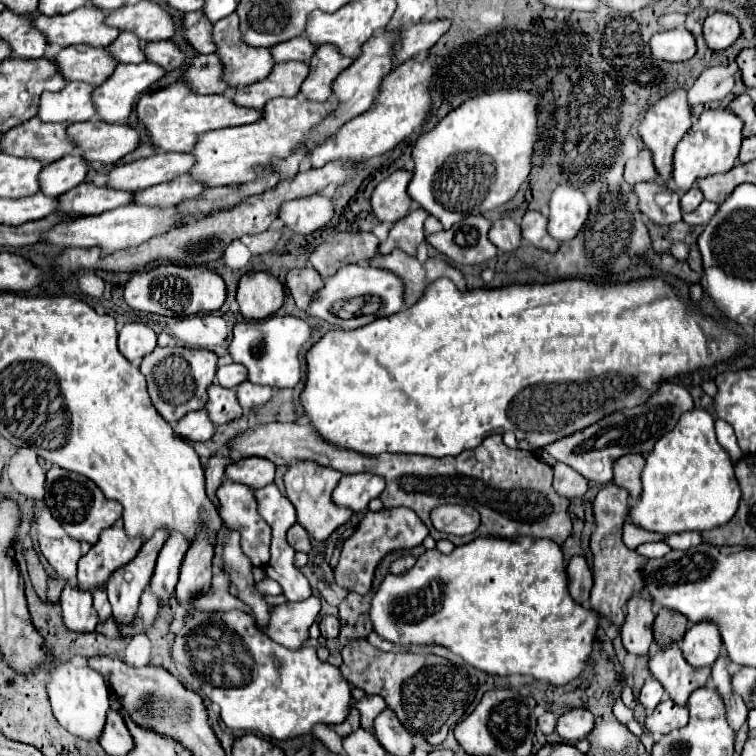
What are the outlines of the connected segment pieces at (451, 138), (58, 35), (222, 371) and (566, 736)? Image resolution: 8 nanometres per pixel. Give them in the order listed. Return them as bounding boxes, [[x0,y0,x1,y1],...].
[[408,89,538,229],[34,3,120,47],[216,363,246,389],[556,709,594,741]]

